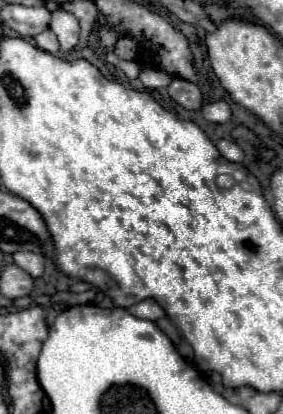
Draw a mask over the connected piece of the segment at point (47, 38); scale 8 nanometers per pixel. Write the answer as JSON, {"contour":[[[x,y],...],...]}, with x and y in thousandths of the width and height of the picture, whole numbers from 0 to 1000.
{"contour":[[[152,75],[145,85],[131,85],[124,89],[124,104],[131,104],[131,114],[145,114],[152,123],[180,123],[187,133],[216,133],[208,128],[208,99],[194,94],[194,85],[187,85],[187,75]]]}

